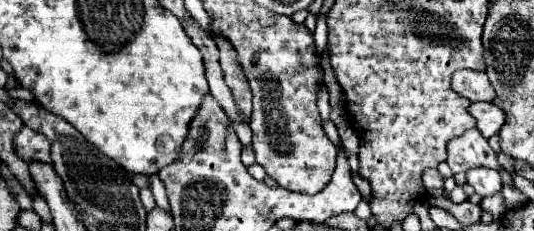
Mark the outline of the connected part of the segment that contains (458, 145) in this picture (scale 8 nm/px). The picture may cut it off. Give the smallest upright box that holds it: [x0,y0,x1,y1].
[447,128,514,187]

